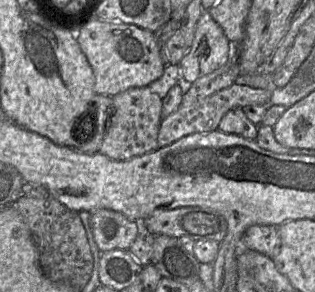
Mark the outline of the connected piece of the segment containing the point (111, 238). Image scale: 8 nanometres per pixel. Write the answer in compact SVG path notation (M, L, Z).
M109 209L89 212L94 240L102 252L128 250L140 232L141 221L130 220L119 212Z

